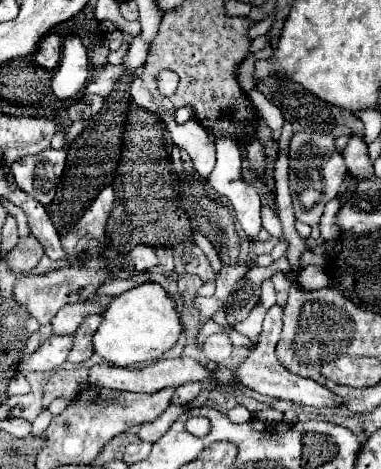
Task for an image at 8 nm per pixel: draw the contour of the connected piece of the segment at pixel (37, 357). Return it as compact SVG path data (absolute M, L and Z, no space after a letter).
M51 334L33 354L25 356L19 364L21 372L47 372L57 370L67 360L67 354L73 346L73 336Z

